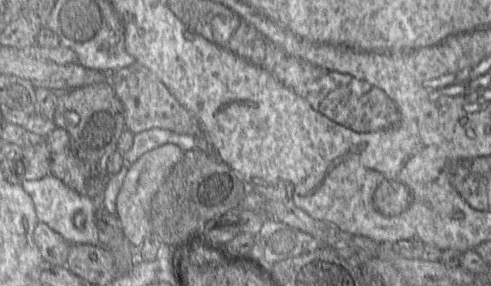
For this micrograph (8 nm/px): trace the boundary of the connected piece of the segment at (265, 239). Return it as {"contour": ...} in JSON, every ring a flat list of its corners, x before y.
{"contour":[[269,218,264,220,260,232,255,236,255,244,251,249,250,259,270,268,279,261,308,253,324,246,327,245,313,236,274,218]]}

